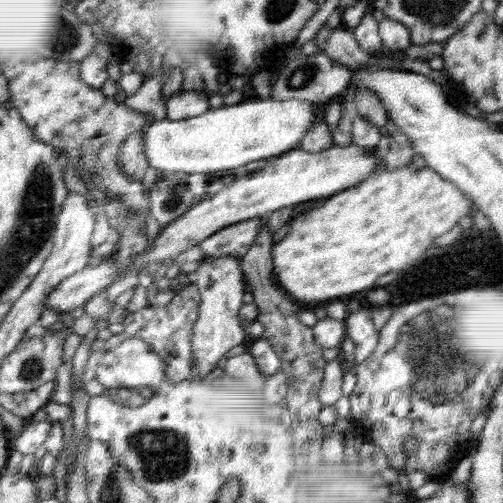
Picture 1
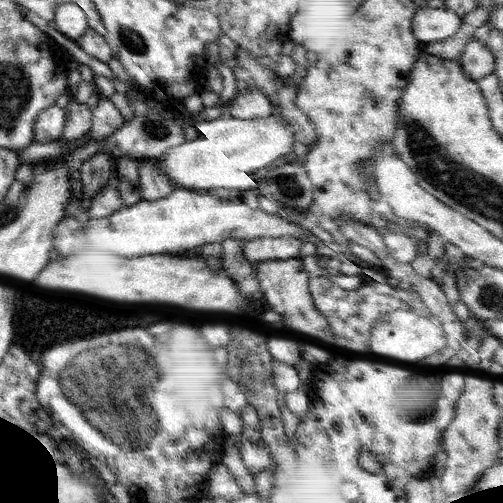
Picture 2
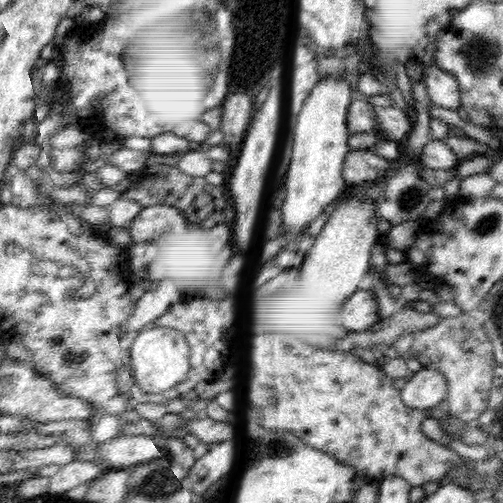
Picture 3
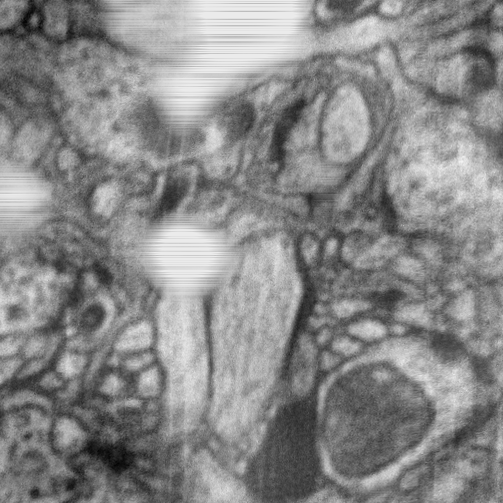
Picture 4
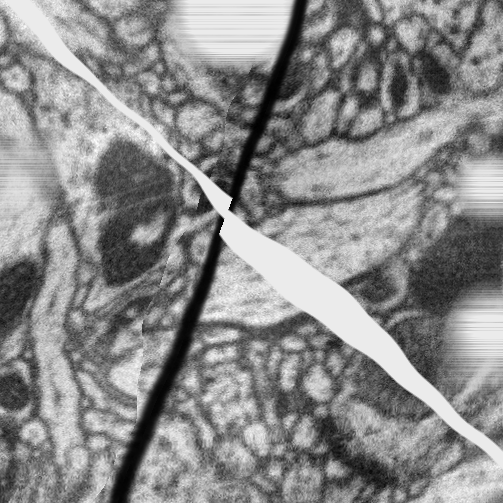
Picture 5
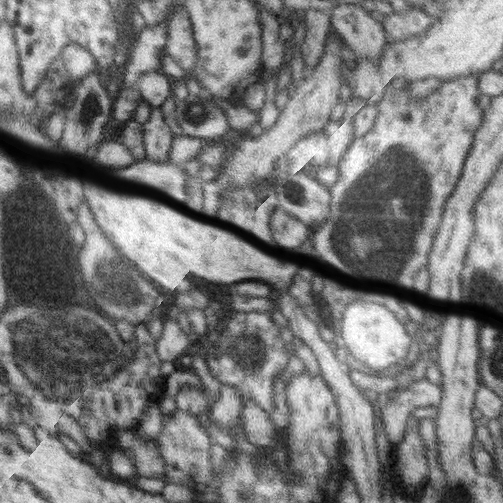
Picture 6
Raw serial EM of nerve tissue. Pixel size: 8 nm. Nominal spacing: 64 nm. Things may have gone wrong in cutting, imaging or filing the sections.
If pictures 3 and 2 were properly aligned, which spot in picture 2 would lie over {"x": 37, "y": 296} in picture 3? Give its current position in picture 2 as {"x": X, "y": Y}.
{"x": 386, "y": 452}

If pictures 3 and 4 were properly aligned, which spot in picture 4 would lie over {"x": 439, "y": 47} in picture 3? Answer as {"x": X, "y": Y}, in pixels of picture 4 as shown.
{"x": 74, "y": 471}

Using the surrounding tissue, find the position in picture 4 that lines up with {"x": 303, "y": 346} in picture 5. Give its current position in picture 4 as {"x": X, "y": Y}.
{"x": 326, "y": 320}

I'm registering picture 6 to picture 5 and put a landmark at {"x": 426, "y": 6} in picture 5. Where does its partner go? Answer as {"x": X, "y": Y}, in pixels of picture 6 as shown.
{"x": 67, "y": 37}

